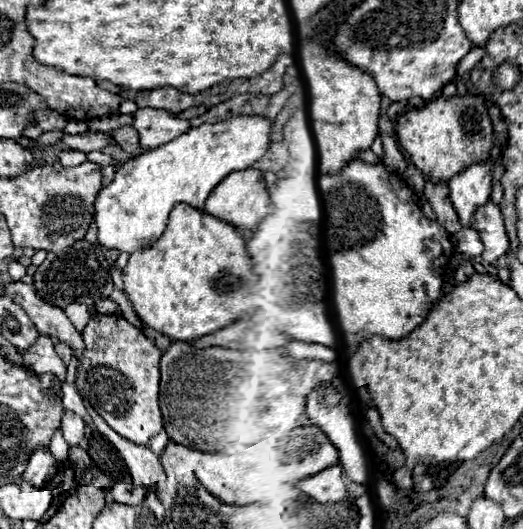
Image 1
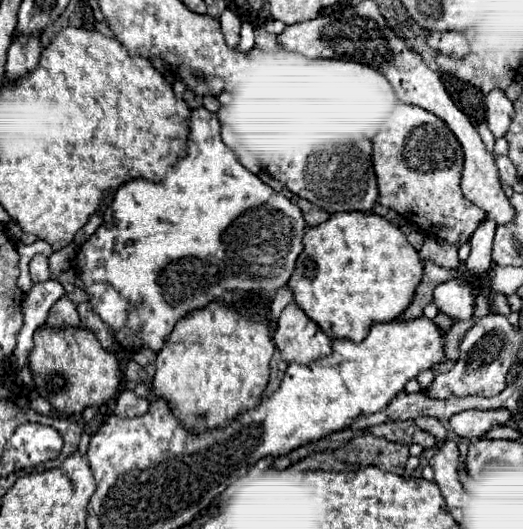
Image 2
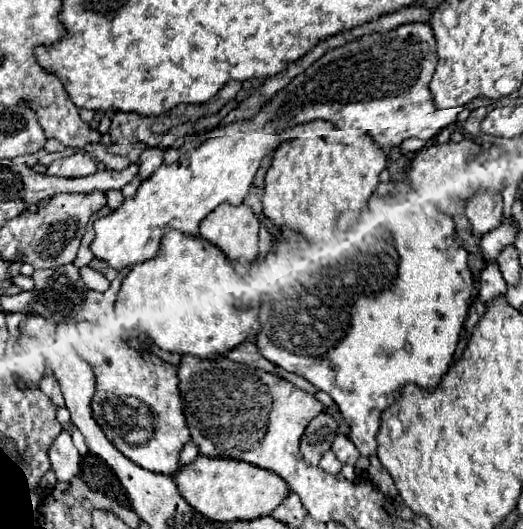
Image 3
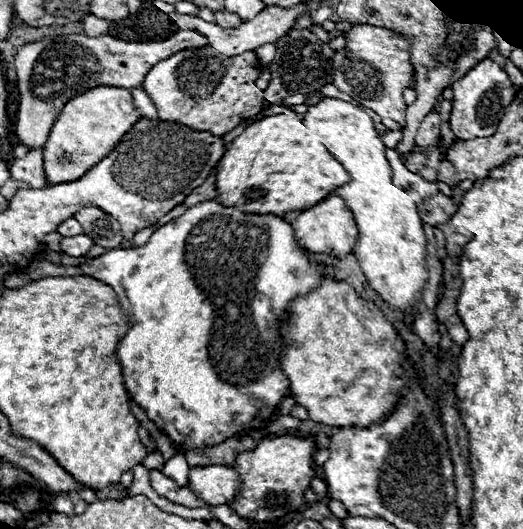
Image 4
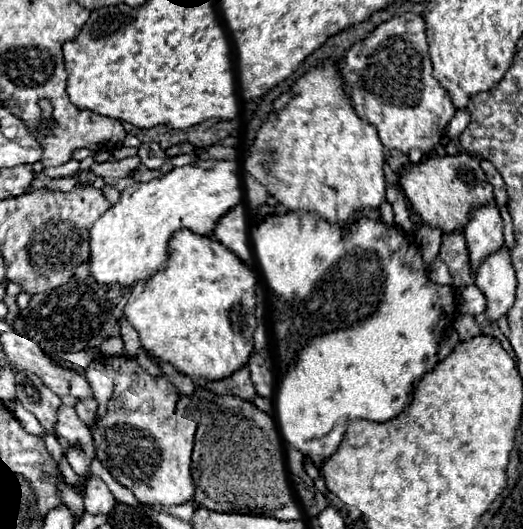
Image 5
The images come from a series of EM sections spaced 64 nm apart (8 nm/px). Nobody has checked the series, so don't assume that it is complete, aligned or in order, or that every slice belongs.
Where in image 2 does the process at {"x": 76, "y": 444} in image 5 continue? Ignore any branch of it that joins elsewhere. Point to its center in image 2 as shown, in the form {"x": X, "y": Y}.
{"x": 513, "y": 243}

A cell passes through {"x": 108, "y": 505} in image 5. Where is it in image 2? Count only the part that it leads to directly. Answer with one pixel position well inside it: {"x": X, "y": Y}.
{"x": 499, "y": 113}

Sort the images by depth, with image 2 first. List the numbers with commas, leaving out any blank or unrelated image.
2, 3, 4, 1, 5

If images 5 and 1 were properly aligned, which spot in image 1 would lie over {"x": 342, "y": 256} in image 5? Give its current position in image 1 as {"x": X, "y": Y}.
{"x": 331, "y": 181}

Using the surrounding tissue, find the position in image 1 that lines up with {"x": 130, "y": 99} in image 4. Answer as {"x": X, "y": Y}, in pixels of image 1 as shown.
{"x": 167, "y": 455}

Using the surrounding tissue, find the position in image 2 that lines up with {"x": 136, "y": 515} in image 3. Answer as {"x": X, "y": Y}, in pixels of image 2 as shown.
{"x": 431, "y": 61}

